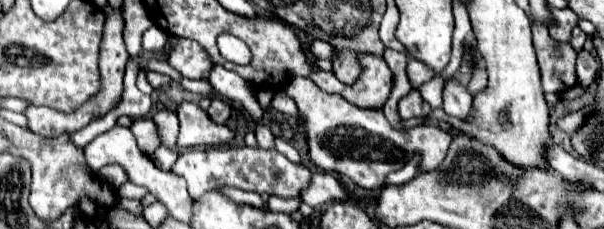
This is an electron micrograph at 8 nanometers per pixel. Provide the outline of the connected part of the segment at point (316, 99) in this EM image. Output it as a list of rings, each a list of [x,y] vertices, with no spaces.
[[[293,76],[287,82],[285,92],[297,102],[299,114],[307,120],[309,156],[325,172],[337,172],[351,178],[363,188],[381,188],[385,176],[393,170],[401,170],[413,154],[421,156],[421,172],[435,170],[445,160],[451,144],[451,134],[437,126],[415,126],[409,130],[395,130],[389,126],[381,110],[365,110],[347,104],[337,94],[327,94],[315,86],[309,78]]]

